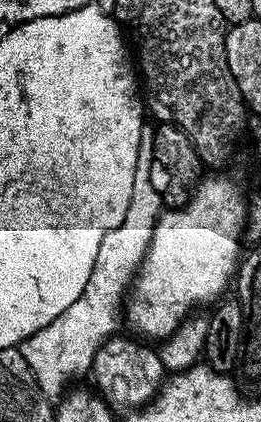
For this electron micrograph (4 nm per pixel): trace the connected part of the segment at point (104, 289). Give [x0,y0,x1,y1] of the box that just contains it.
[21,125,163,392]

